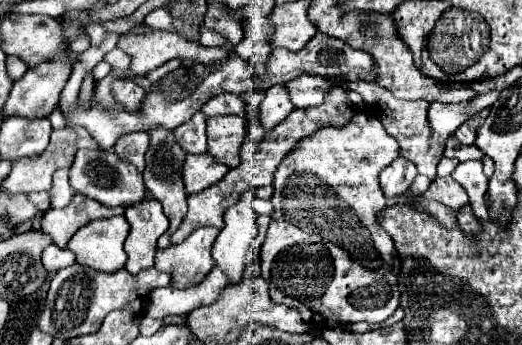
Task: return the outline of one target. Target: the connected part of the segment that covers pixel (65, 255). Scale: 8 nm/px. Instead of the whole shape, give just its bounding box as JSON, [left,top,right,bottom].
[41,244,75,272]

